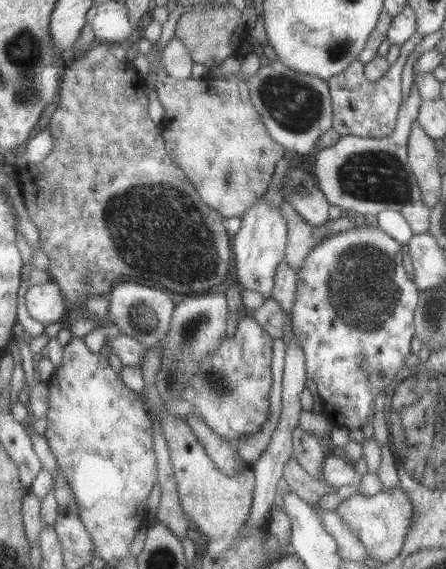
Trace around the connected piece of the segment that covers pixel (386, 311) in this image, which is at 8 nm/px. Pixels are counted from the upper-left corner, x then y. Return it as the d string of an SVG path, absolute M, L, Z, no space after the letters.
M362 224L354 226L352 229L338 232L328 239L324 239L317 243L304 258L300 269L297 272L298 281L294 304L289 312L292 320L292 328L294 334L300 342L300 348L304 352L304 360L306 360L306 376L318 386L318 393L322 399L323 413L330 420L335 429L364 429L364 425L368 421L370 415L370 407L373 405L376 395L381 391L387 391L389 385L392 384L397 372L404 367L406 359L411 356L411 341L415 335L415 327L413 316L419 301L419 289L416 284L408 278L404 265L402 264L402 245L397 242L391 235L383 232L378 226L369 226Z

